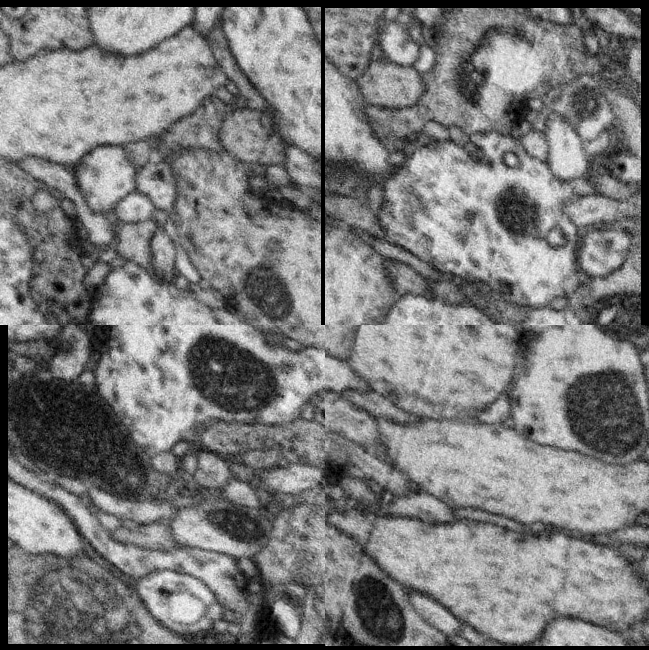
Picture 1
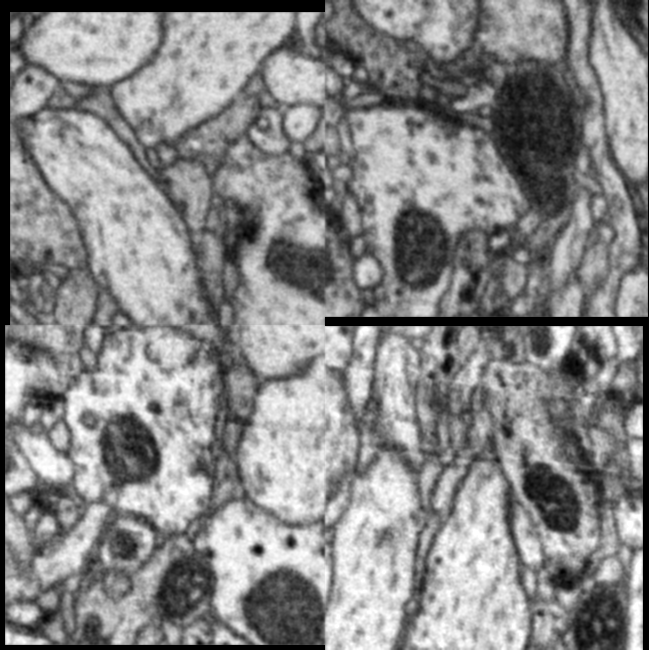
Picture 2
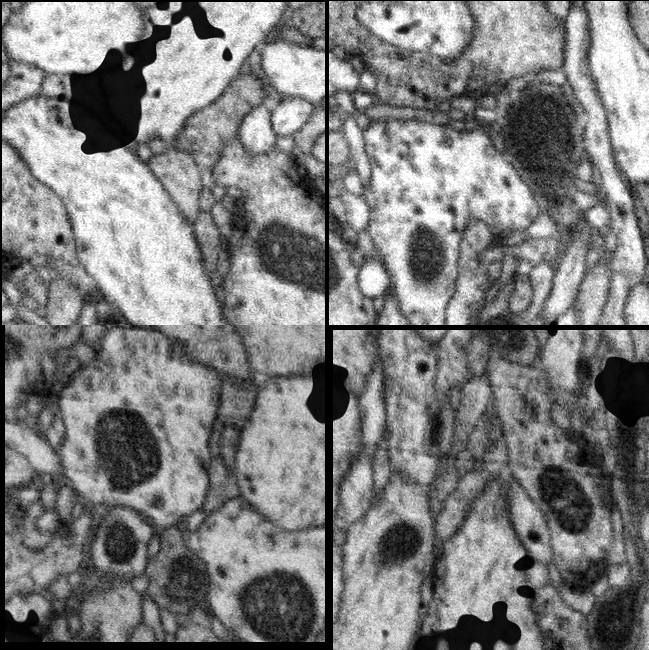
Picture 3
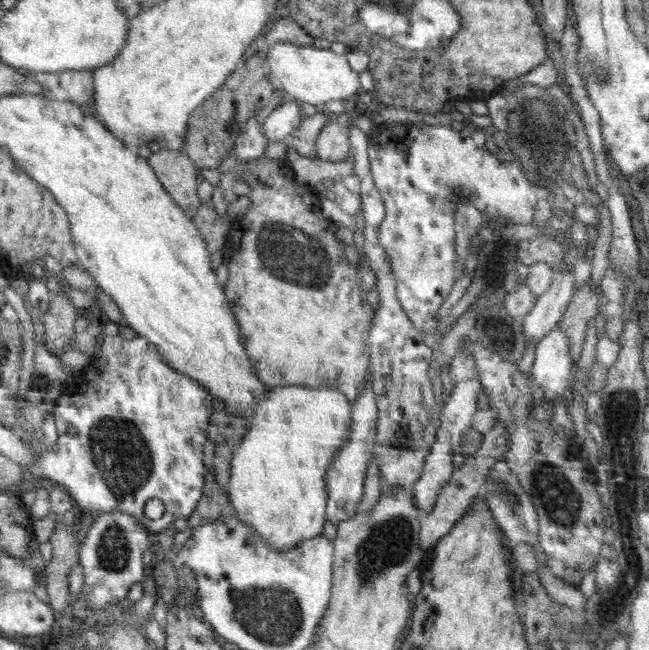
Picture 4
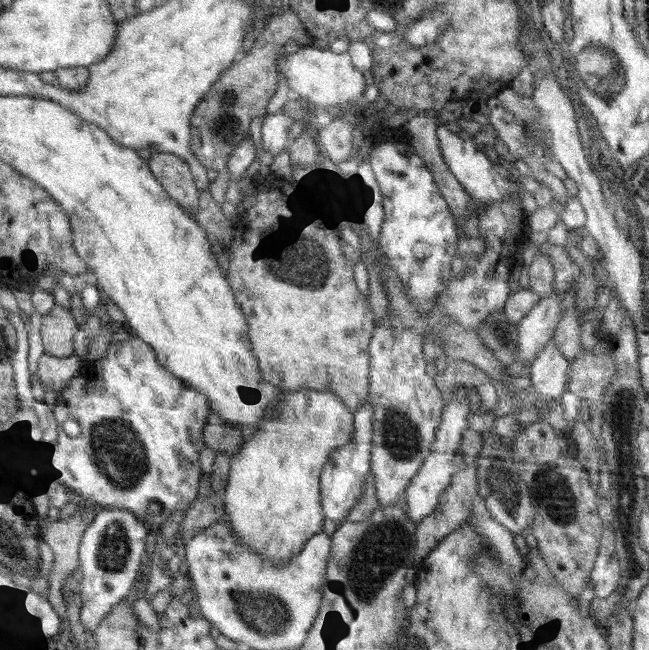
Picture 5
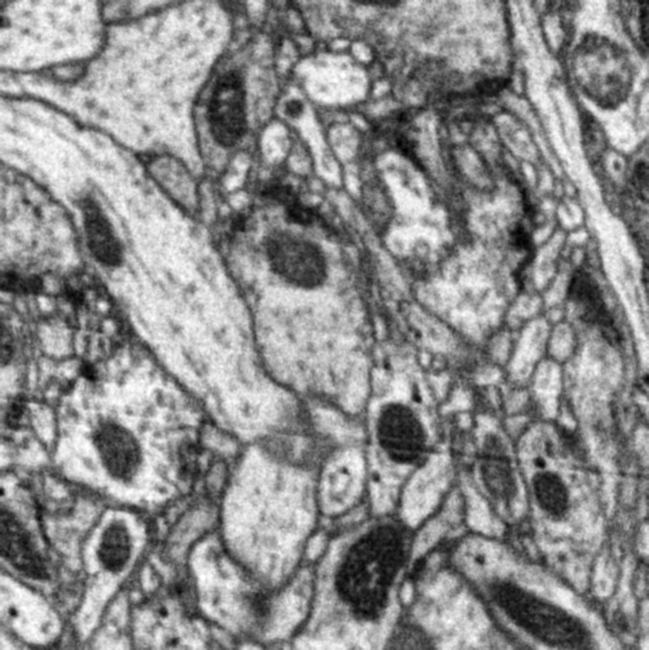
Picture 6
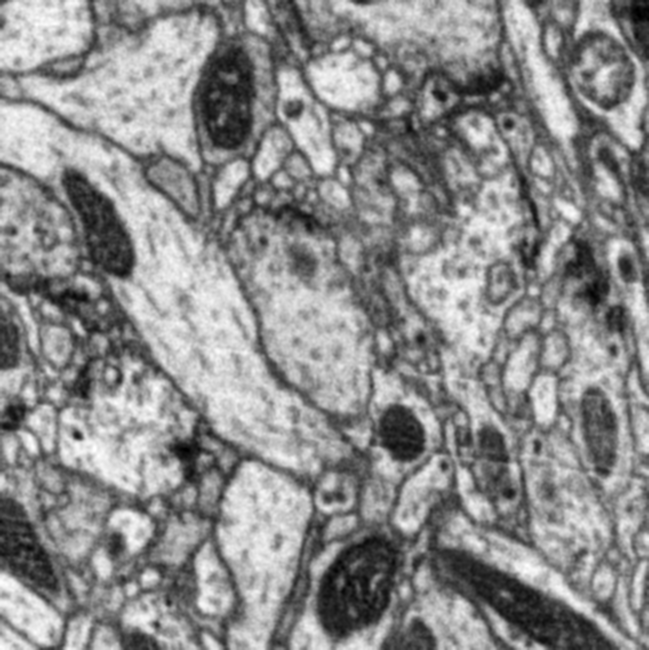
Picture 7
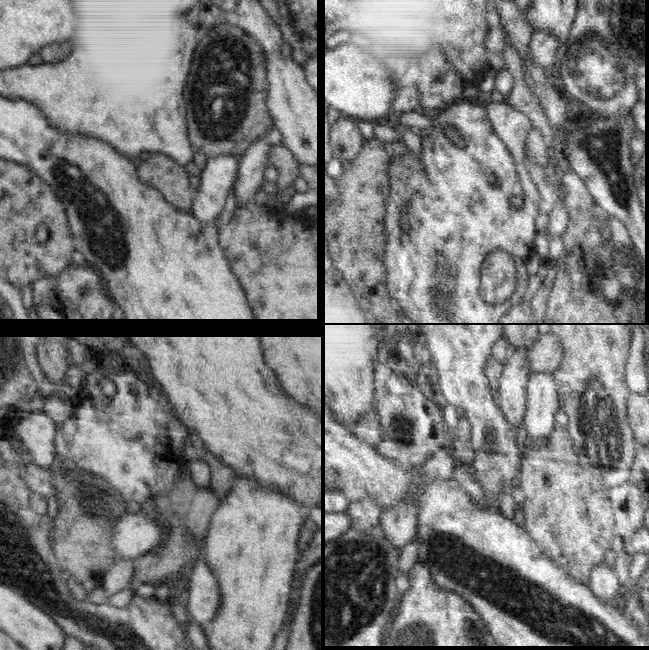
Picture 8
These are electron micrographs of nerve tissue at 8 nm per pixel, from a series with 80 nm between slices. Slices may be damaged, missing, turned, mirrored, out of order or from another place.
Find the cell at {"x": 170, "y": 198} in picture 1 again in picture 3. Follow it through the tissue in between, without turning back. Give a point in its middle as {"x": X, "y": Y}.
{"x": 257, "y": 136}

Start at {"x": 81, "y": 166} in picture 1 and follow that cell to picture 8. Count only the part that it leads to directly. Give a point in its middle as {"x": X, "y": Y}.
{"x": 348, "y": 78}

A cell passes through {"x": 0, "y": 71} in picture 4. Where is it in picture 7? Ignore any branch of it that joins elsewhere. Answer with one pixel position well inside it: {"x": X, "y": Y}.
{"x": 138, "y": 89}

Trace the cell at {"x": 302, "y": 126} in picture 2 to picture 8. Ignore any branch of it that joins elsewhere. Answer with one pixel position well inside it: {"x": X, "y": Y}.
{"x": 250, "y": 173}

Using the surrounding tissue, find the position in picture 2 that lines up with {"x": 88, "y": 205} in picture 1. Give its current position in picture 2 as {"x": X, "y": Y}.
{"x": 321, "y": 73}

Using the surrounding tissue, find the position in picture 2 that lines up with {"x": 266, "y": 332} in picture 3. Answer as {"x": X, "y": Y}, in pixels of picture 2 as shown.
{"x": 267, "y": 334}

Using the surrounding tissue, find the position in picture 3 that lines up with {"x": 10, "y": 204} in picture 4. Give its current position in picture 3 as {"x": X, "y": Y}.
{"x": 12, "y": 205}

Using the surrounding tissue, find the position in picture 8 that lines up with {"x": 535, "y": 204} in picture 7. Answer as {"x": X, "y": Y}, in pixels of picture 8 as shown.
{"x": 530, "y": 202}

